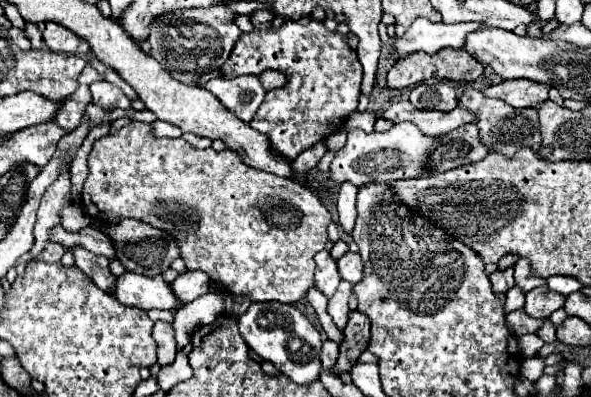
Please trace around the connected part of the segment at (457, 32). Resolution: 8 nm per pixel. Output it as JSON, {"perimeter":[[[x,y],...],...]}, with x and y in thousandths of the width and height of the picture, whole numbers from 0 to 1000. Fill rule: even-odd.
{"perimeter":[[[706,43],[699,63],[682,83],[682,93],[658,93],[655,68],[641,63],[641,88],[648,113],[668,134],[668,144],[685,144],[706,128],[736,139],[743,123],[770,118],[780,123],[787,88],[814,68],[810,58],[773,58],[773,63],[753,63],[753,58],[729,58],[719,43]]]}

